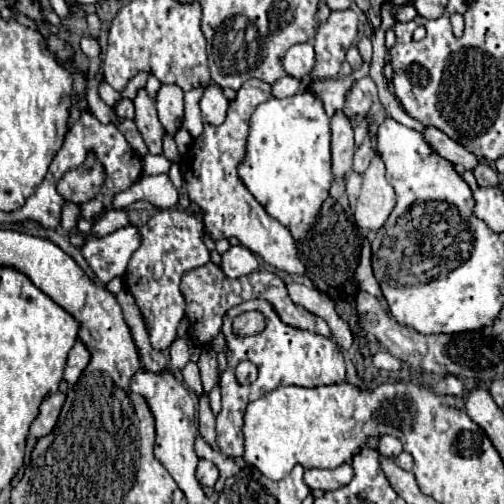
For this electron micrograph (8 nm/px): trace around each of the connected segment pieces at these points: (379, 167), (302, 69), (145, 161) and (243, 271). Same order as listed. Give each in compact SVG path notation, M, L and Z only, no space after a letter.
M376 155L370 161L370 167L364 171L364 183L362 183L362 193L356 201L354 209L354 219L360 229L370 229L378 231L388 215L392 213L396 203L396 195L392 185L384 177L384 163Z
M310 43L292 45L284 57L284 71L286 75L300 79L312 71L314 63L314 49Z
M142 155L142 175L158 175L158 173L168 173L170 161L164 155Z
M236 245L236 247L230 247L224 255L222 255L222 271L232 277L232 279L238 279L242 275L250 275L252 271L258 269L258 259L256 255L246 249L244 245Z

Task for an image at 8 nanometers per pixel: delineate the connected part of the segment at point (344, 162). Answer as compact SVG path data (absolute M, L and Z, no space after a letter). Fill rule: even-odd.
M338 111L332 117L332 173L346 179L352 171L354 157L354 131L348 117Z

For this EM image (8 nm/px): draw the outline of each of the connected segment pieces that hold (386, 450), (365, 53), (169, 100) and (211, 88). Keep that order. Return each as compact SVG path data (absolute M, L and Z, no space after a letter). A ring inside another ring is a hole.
M382 435L380 441L378 441L378 453L394 459L398 453L402 453L400 439L396 439L394 435Z
M360 37L358 43L356 43L356 47L358 47L360 55L362 55L362 61L370 63L370 59L372 59L372 41L368 37Z
M162 85L156 97L158 119L168 135L176 135L184 117L184 93L176 85Z
M214 83L206 87L204 97L200 99L200 109L202 109L202 119L204 123L210 125L222 125L226 119L226 111L228 111L230 101L226 99L226 95L222 93L220 87L216 87Z

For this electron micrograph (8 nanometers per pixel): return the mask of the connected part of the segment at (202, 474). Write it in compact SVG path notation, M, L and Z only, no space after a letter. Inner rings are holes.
M200 459L200 465L198 465L198 471L196 471L196 477L198 477L198 481L200 481L202 485L212 487L212 485L218 481L220 473L218 473L218 469L216 469L214 463L210 463L210 461L206 461L206 459Z

